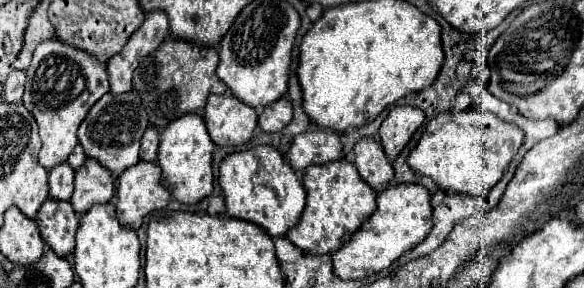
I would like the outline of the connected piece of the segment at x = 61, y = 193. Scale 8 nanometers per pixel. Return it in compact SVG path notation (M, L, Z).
M59 164L49 172L49 198L53 200L69 200L73 194L73 170L71 166Z

